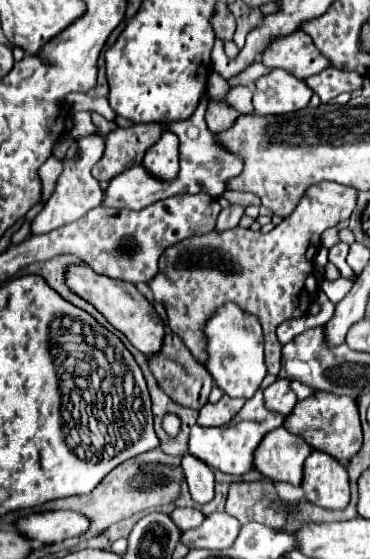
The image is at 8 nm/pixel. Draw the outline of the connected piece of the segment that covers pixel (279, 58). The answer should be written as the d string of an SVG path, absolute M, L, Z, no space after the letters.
M302 29L292 35L284 35L284 39L272 39L272 43L264 49L262 63L268 69L280 67L302 81L320 73L324 67L330 67L330 61L316 51L312 37Z

